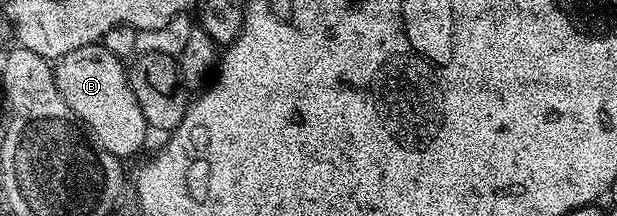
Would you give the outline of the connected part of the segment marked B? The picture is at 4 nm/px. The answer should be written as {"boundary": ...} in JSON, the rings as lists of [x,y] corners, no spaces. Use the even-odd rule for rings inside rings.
{"boundary":[[[101,43],[79,47],[56,62],[55,76],[59,95],[63,95],[74,118],[88,130],[92,140],[100,148],[119,159],[126,159],[125,157],[135,156],[144,147],[145,136],[150,136],[151,130],[149,124],[143,119],[143,111],[139,111],[139,99],[135,99],[135,95],[131,91],[127,65],[122,58],[111,55],[111,51],[107,51],[104,44]]]}

